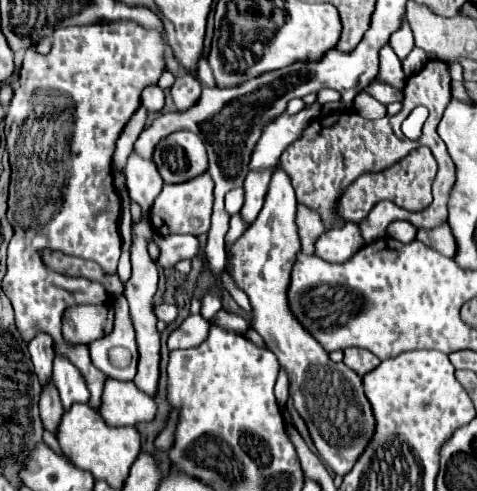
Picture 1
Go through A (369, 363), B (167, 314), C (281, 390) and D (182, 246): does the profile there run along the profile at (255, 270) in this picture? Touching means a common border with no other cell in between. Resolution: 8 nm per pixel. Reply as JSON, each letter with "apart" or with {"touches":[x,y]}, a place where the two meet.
{"A":{"touches":[352,369]},"B":"apart","C":{"touches":[288,379]},"D":"apart"}

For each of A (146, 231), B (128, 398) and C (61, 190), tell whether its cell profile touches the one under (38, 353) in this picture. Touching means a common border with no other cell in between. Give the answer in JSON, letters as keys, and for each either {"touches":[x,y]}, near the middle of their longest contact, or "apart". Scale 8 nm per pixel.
{"A":"apart","B":"apart","C":{"touches":[45,334]}}

